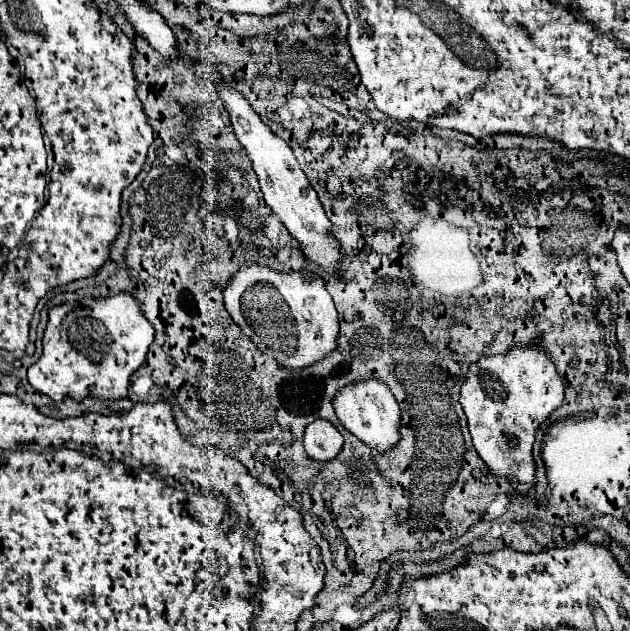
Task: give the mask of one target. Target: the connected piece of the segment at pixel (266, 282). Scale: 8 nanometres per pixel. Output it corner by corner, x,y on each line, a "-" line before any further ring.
262,265
242,267
224,291
224,307
242,333
284,369
310,367
338,347
338,313
324,281
314,275
276,273

